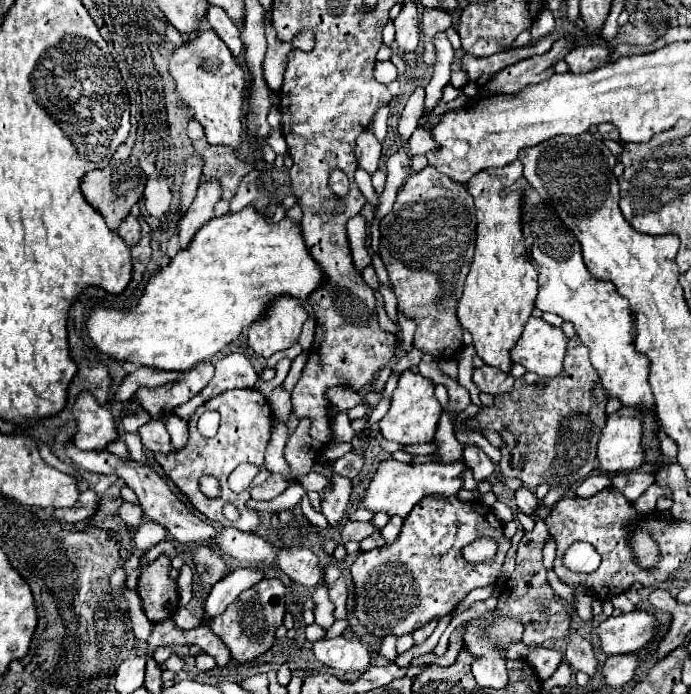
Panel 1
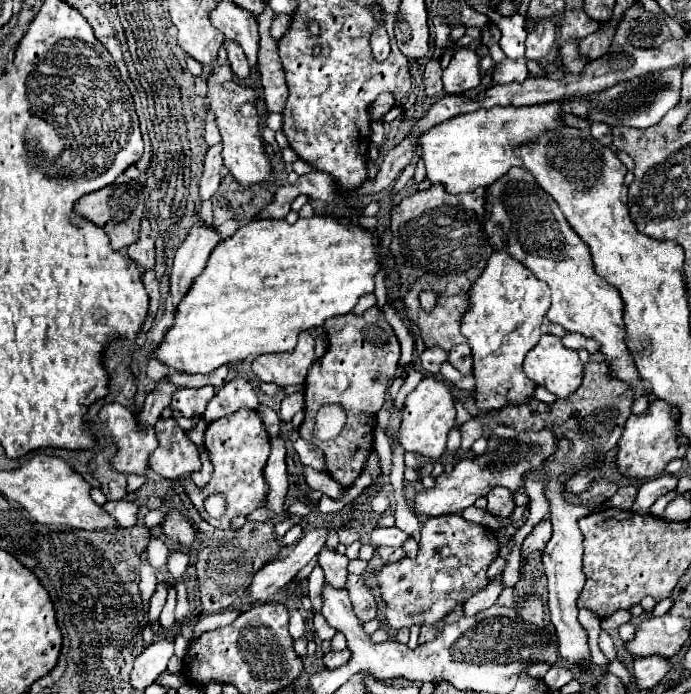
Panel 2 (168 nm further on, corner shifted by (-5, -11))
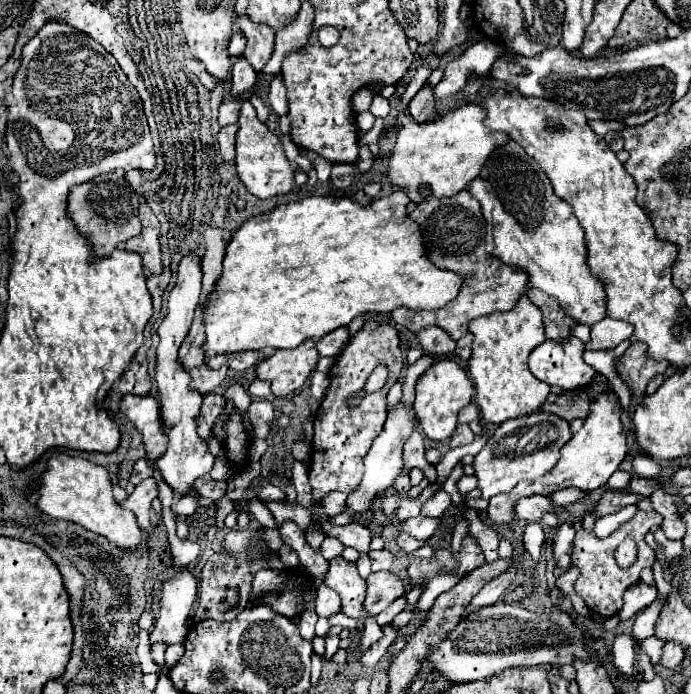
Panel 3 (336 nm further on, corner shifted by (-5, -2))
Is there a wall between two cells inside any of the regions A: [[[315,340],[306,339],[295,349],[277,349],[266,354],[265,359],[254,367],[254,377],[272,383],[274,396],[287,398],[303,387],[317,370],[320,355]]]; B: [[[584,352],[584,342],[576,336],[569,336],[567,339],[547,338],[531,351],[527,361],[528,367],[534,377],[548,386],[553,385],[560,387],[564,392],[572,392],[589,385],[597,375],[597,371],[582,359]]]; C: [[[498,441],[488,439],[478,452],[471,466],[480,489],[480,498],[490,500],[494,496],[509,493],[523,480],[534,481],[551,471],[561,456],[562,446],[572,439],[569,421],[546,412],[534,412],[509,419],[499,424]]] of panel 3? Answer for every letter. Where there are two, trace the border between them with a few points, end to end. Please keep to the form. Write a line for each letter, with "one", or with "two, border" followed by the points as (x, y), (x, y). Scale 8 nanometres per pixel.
A: one
B: one
C: one

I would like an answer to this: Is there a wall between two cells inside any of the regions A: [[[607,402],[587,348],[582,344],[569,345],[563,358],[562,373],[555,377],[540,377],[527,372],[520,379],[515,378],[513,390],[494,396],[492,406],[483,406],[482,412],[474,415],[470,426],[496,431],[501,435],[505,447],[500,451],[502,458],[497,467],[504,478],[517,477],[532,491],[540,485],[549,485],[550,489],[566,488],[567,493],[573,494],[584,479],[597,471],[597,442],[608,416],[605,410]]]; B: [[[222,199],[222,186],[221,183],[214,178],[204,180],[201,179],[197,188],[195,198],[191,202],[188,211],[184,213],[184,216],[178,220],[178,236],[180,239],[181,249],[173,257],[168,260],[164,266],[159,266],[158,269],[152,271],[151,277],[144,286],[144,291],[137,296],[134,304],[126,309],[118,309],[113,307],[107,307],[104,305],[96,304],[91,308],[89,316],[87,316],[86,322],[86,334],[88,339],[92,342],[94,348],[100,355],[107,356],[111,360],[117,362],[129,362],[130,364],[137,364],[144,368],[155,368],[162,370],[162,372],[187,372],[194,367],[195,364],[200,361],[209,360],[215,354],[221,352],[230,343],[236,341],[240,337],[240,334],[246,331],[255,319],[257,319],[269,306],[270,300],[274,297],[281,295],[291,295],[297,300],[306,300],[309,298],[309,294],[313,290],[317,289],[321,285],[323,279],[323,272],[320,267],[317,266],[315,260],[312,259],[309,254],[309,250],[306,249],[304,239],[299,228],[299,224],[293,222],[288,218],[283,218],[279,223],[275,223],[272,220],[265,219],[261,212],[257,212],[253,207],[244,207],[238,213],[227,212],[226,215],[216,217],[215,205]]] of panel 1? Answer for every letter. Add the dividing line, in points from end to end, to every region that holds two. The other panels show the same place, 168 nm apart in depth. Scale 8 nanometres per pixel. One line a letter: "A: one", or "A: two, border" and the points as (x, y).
A: one
B: two, border (215, 215), (194, 233), (187, 246), (181, 248)

